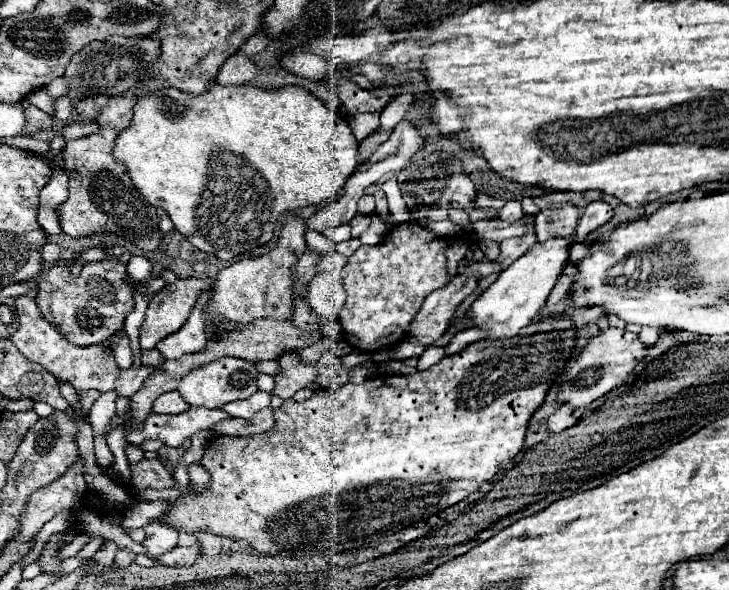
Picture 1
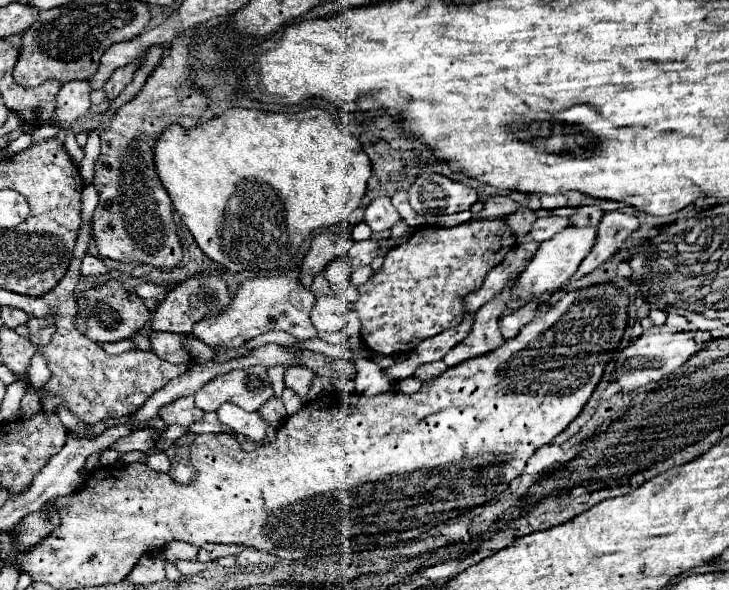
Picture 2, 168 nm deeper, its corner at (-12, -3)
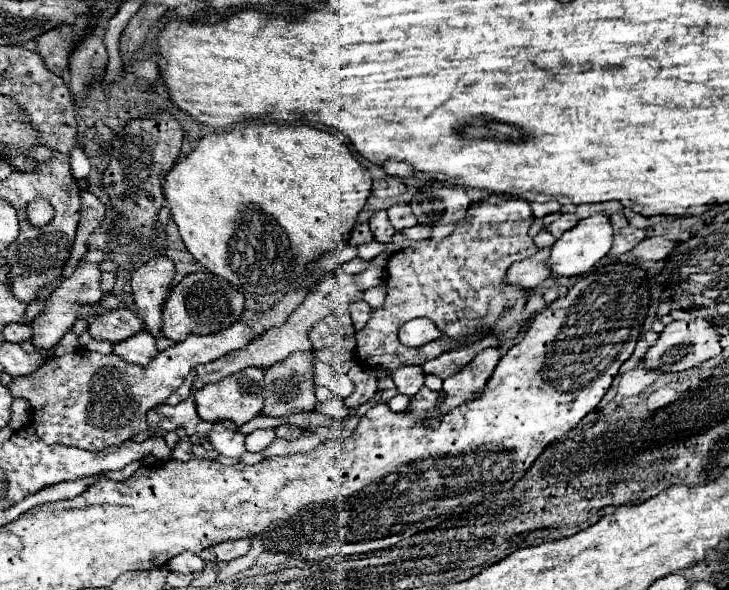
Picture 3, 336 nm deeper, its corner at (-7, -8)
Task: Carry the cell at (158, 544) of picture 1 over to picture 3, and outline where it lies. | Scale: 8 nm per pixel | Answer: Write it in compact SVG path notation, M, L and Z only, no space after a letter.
M183 552L183 554L175 556L173 560L169 560L167 568L175 570L175 572L183 572L183 574L193 574L193 572L201 572L203 568L207 568L207 562L203 562L197 554Z

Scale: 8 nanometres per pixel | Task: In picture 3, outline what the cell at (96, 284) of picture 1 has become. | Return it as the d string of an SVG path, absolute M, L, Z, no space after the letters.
M129 308L107 310L105 314L95 316L87 328L95 340L109 340L113 344L131 338L139 330L143 330L143 320Z

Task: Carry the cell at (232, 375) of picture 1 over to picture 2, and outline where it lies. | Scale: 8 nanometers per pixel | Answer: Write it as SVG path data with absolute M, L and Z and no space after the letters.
M264 367L230 371L196 391L196 407L216 411L222 403L234 403L244 411L258 411L270 397L272 385Z

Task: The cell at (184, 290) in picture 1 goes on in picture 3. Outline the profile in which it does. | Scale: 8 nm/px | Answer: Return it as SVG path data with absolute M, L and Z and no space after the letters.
M211 272L187 274L175 288L171 288L169 298L163 304L163 324L161 336L175 342L185 340L189 334L211 334L235 324L243 312L243 294L235 290L227 280Z

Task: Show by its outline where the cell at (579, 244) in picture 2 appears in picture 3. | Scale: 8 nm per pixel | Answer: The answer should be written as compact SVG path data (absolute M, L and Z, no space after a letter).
M595 214L585 220L581 220L577 226L567 230L553 246L547 260L547 266L551 268L553 276L581 276L593 270L593 266L609 252L613 240L613 228L609 224L609 216Z

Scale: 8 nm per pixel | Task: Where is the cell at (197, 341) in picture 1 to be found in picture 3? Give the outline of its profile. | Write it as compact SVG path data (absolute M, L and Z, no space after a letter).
M141 330L141 332L137 332L135 336L131 336L131 338L127 338L127 340L123 340L123 342L119 342L119 344L115 344L113 346L113 350L115 350L115 354L119 354L123 360L127 360L127 362L131 362L131 364L141 364L141 366L145 366L145 364L149 364L149 360L153 358L153 356L157 356L157 338L151 334L151 332L147 332L147 330Z

